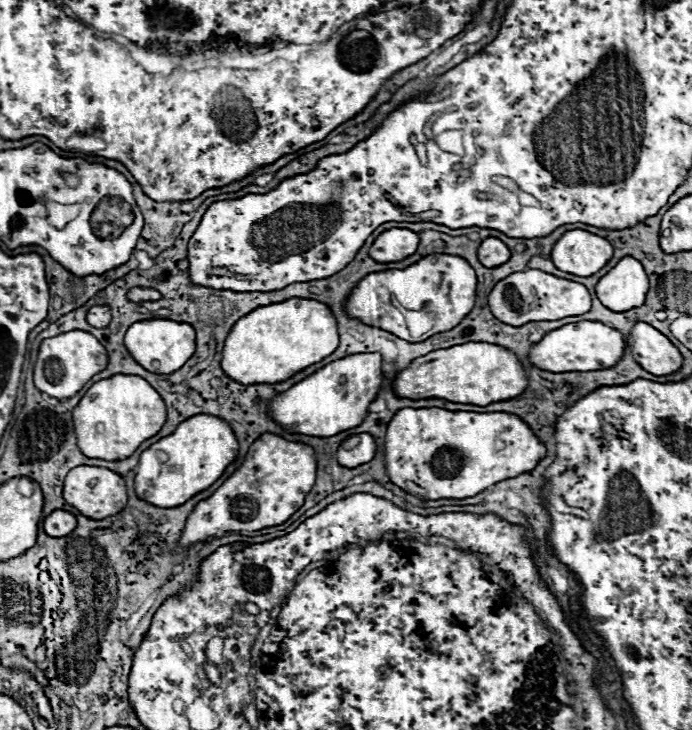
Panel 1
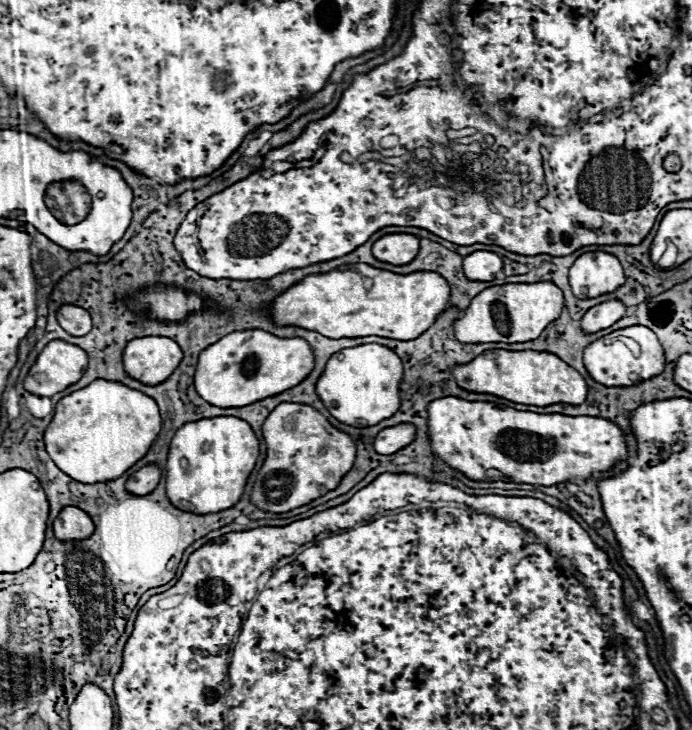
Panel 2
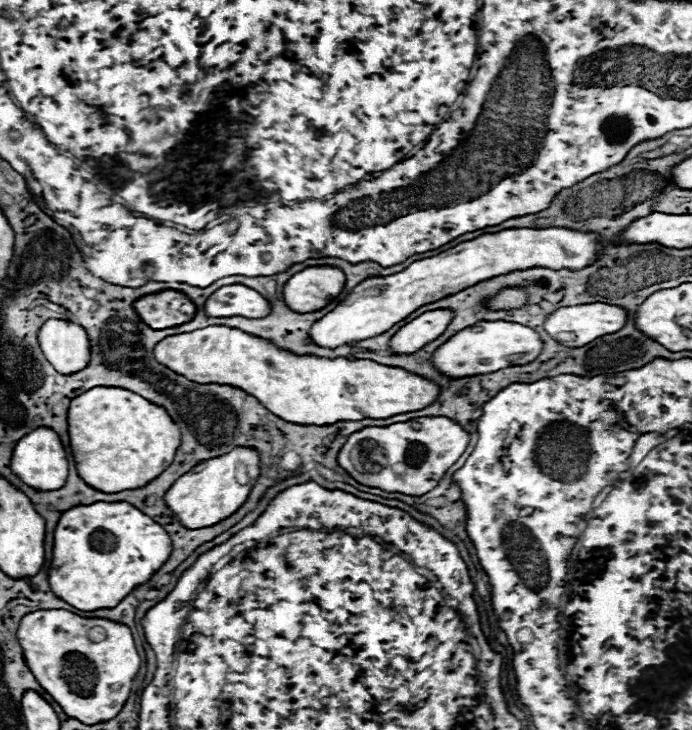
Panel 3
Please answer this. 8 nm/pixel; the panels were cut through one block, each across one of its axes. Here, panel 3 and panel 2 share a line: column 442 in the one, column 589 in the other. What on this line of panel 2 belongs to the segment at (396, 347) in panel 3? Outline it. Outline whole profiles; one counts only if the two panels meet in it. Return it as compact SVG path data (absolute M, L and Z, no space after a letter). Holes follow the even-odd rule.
M606 300L598 306L592 306L580 320L584 332L598 332L612 324L616 324L620 318L626 316L626 306L620 300Z

